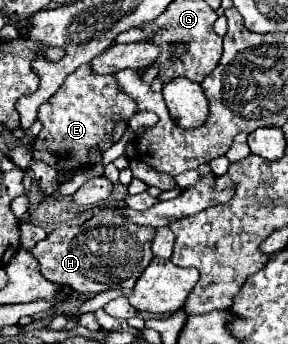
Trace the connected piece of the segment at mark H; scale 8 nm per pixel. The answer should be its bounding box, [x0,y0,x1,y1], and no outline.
[30,211,154,295]

